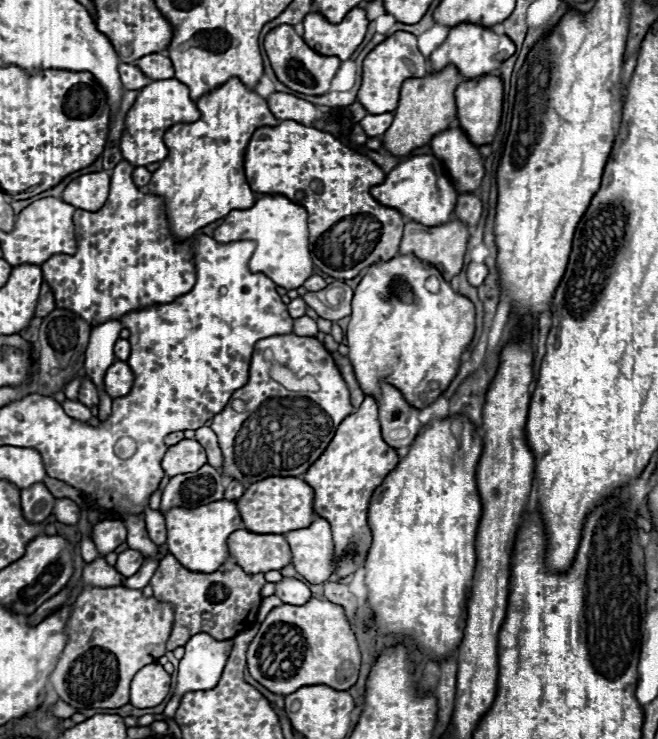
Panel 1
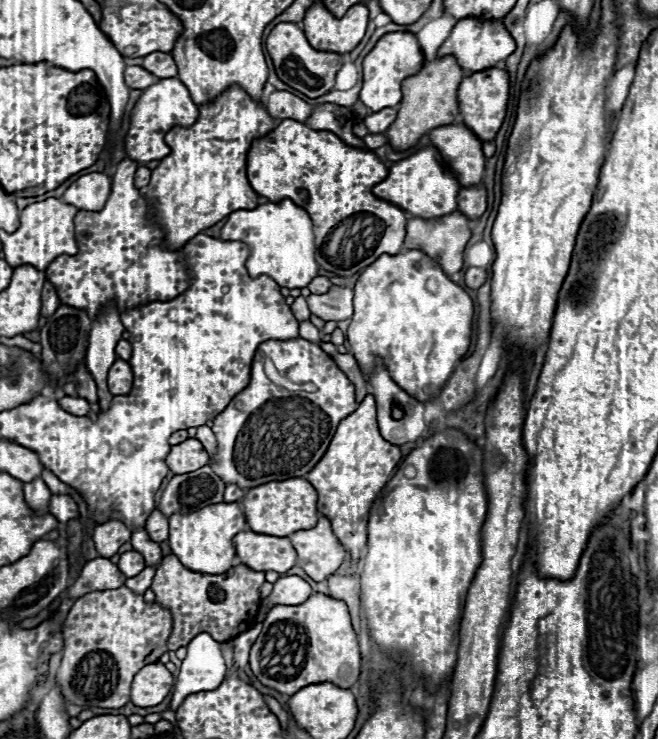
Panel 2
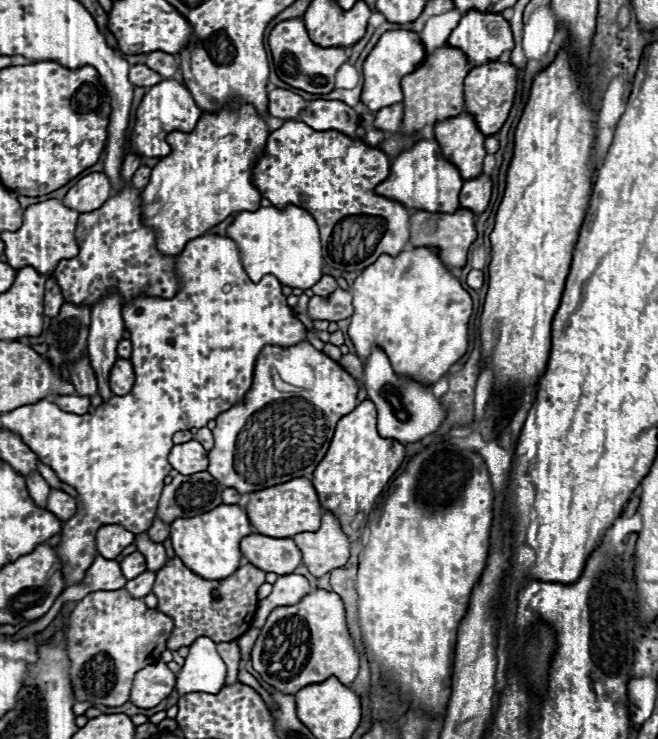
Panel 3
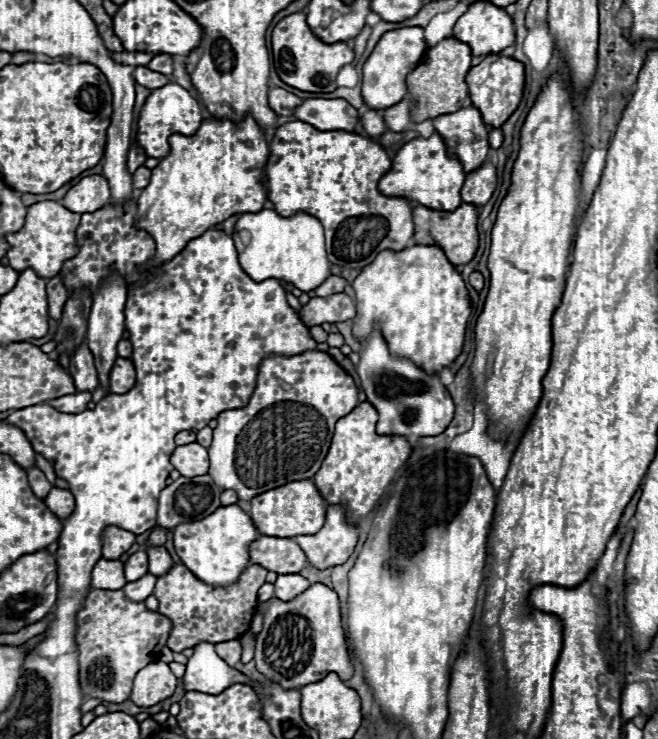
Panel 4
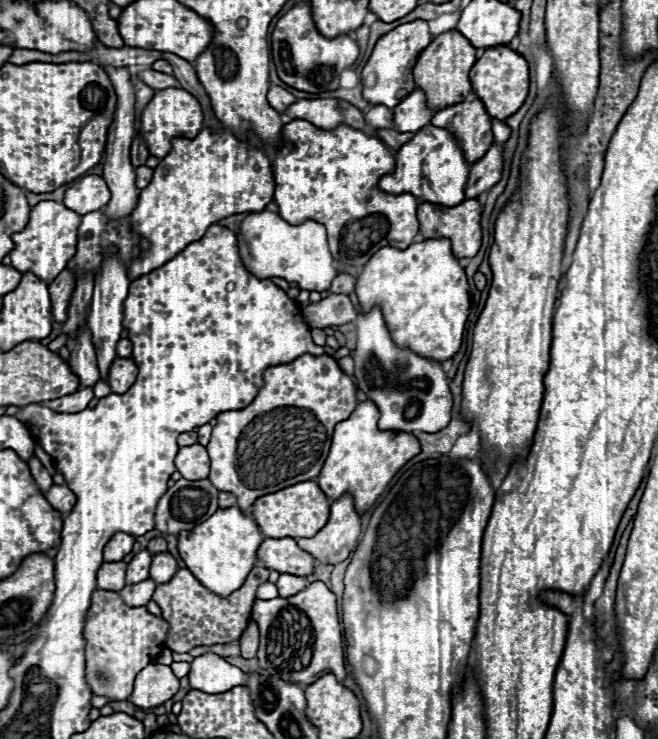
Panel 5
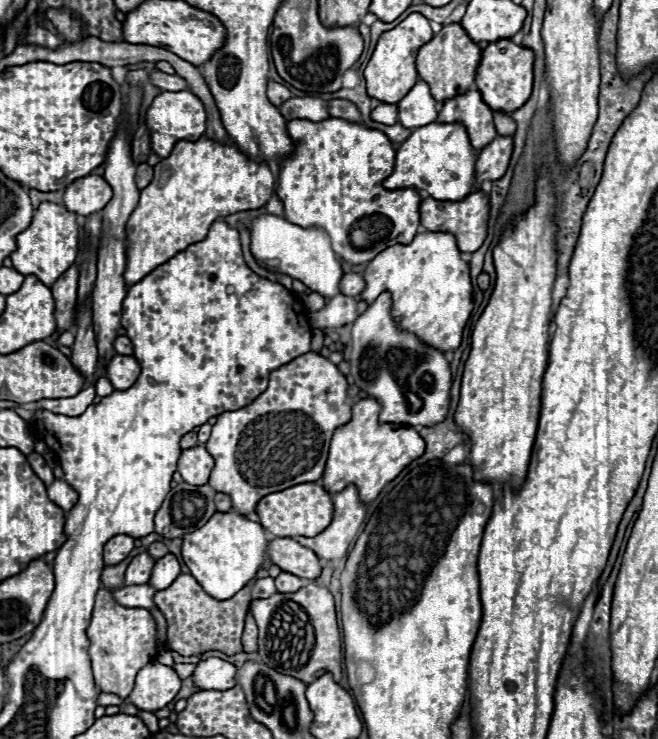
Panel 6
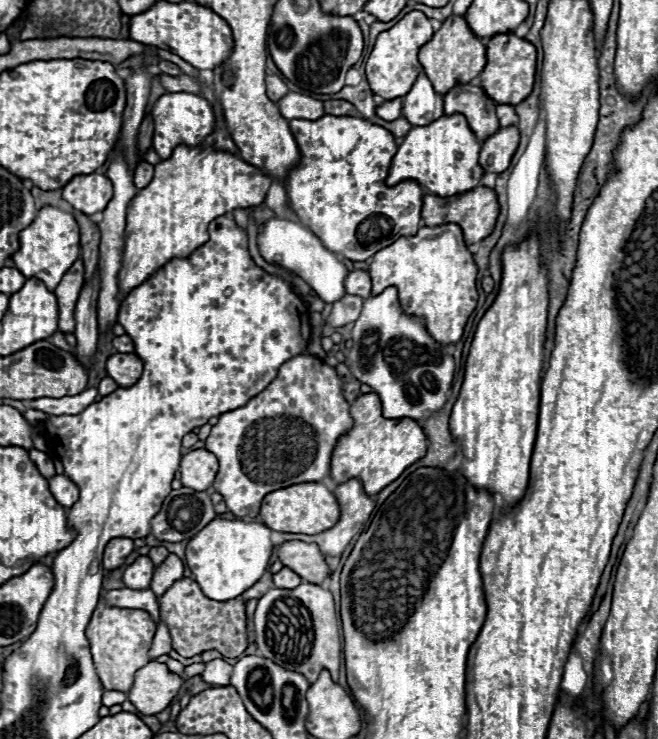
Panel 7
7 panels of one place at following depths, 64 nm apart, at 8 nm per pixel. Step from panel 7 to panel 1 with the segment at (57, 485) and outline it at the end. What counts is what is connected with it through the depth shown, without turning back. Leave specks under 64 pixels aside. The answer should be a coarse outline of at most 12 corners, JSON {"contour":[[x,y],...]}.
{"contour":[[56,498],[54,516],[62,524],[76,524],[80,508],[70,498]]}

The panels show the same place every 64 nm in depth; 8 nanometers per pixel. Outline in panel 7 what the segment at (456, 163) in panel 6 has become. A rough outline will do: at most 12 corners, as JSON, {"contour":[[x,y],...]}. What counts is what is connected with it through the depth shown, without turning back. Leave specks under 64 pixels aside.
{"contour":[[462,114],[414,126],[386,184],[430,194],[480,186],[480,140]]}

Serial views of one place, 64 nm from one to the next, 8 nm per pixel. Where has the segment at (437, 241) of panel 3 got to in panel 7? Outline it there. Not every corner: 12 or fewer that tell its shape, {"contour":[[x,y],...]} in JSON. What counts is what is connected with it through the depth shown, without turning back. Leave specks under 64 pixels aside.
{"contour":[[494,188],[424,196],[426,226],[458,224],[466,244],[492,234]]}

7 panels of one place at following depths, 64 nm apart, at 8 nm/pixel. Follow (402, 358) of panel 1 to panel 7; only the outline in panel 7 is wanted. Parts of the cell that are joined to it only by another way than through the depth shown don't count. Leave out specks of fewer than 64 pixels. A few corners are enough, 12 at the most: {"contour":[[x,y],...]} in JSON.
{"contour":[[458,224],[376,252],[372,294],[396,286],[432,338],[460,340],[478,266]]}

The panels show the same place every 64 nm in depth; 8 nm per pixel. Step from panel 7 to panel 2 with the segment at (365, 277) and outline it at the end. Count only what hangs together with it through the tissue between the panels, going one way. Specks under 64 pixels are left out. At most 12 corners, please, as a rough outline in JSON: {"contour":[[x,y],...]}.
{"contour":[[316,276],[308,290],[312,294],[324,294],[332,288],[330,278]]}

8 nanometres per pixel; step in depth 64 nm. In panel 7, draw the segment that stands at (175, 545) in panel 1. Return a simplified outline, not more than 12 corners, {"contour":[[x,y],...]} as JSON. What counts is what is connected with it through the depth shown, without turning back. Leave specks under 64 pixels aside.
{"contour":[[212,520],[186,548],[202,592],[234,600],[268,568],[272,530]]}

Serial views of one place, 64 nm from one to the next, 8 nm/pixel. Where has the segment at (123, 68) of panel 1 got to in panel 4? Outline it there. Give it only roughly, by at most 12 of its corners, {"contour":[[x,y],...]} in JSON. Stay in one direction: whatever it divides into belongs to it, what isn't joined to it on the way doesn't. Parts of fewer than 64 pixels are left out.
{"contour":[[138,66],[134,80],[146,88],[162,88],[172,78]]}

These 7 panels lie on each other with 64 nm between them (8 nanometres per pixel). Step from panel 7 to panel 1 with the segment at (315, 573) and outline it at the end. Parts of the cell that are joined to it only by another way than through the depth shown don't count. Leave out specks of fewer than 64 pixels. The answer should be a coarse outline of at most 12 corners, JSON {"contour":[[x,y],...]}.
{"contour":[[236,530],[230,556],[244,572],[282,570],[292,552],[282,534]]}

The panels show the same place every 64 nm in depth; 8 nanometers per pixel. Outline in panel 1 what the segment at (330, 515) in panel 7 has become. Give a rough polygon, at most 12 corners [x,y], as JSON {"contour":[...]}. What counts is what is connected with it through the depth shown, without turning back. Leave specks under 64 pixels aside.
{"contour":[[266,478],[236,506],[256,534],[288,534],[314,522],[302,478]]}

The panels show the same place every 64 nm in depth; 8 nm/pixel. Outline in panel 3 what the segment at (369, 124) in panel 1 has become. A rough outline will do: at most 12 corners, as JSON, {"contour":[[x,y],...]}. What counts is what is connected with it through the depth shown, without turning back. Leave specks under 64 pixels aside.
{"contour":[[404,106],[382,108],[376,112],[374,126],[398,132]]}

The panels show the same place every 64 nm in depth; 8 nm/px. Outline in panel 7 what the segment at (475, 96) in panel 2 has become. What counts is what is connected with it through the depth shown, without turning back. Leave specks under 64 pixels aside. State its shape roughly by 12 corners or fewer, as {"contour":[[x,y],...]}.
{"contour":[[514,32],[492,36],[482,88],[520,104],[534,86],[536,48]]}

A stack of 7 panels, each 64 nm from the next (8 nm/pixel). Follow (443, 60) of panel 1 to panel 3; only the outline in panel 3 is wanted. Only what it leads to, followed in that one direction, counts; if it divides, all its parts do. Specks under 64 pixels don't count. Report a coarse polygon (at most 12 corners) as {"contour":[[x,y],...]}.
{"contour":[[468,10],[448,38],[480,66],[514,48],[508,20]]}

